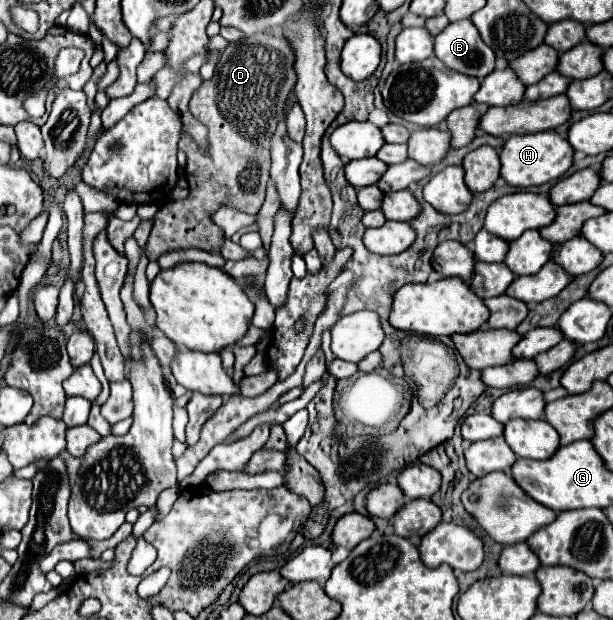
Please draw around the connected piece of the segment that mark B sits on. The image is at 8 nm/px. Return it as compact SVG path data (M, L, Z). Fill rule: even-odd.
M471 20L451 22L443 32L433 36L435 56L451 70L483 78L495 68L493 50L481 40Z

